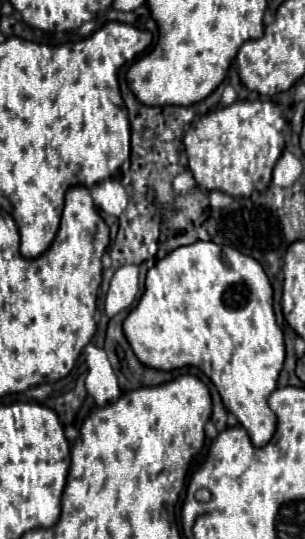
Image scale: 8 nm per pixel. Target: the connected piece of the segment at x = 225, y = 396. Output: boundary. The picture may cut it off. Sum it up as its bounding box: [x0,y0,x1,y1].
[124,240,286,446]

